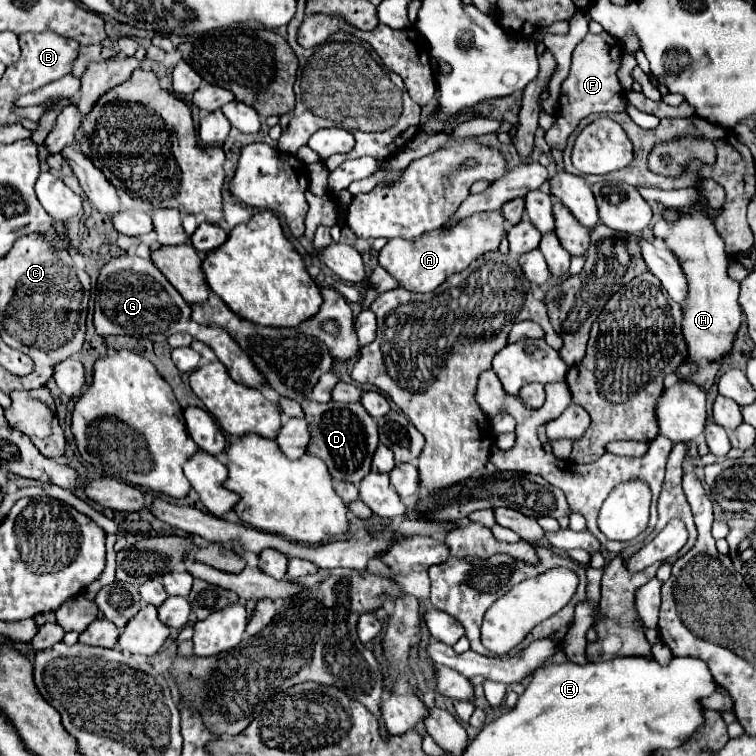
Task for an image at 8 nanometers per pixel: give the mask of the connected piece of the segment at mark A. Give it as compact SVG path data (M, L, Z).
M501 211L477 213L461 221L461 225L453 227L453 231L445 231L445 233L441 233L439 229L429 231L429 235L421 235L421 239L417 241L391 239L379 253L379 265L393 279L397 279L399 287L411 293L431 293L449 275L463 271L473 259L477 259L477 255L497 249L503 233L505 233L505 225L503 225Z

